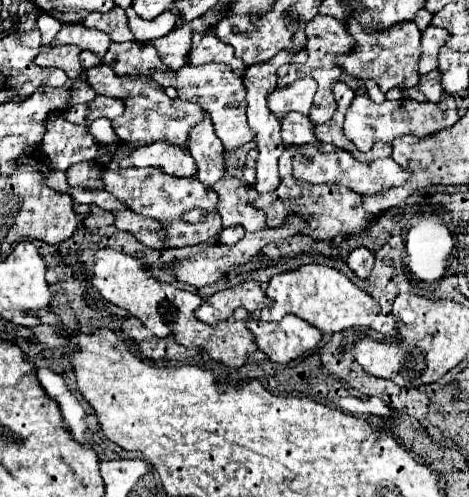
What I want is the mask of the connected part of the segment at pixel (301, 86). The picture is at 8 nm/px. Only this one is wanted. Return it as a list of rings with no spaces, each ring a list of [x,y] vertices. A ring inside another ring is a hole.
[[[302,77],[286,89],[274,89],[274,93],[268,97],[268,107],[274,113],[274,117],[280,119],[284,117],[284,113],[290,111],[298,111],[306,115],[310,111],[316,87],[318,85],[312,77]]]

